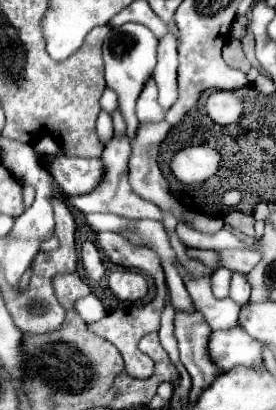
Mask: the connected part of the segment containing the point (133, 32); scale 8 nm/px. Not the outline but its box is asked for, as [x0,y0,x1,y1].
[104,23,158,139]

